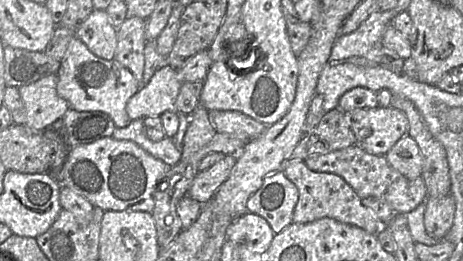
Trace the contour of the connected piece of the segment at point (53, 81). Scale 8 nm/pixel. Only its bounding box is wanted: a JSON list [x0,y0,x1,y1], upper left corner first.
[18,74,70,130]

